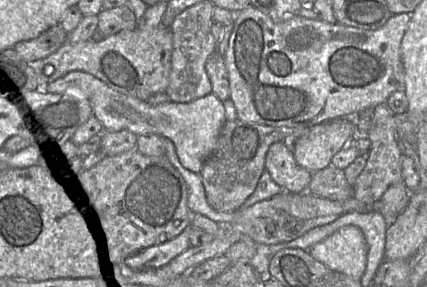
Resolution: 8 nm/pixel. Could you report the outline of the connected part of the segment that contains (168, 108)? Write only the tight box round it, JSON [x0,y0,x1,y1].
[47,71,227,174]

